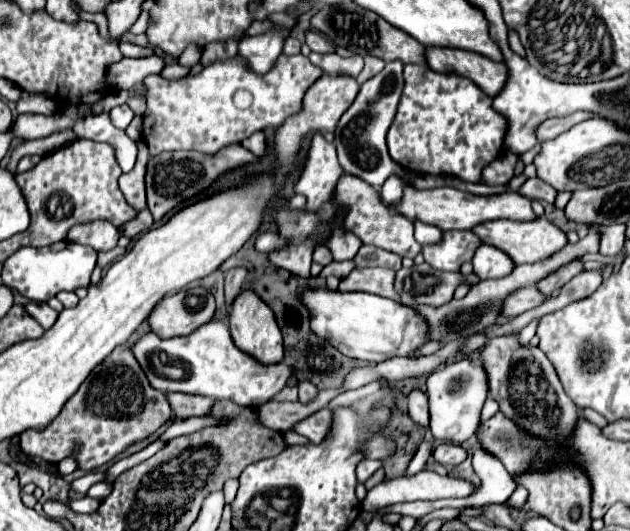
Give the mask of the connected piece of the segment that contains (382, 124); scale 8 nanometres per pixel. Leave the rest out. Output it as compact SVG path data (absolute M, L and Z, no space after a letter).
M395 60L385 64L385 68L369 78L355 102L351 104L351 108L341 116L337 128L335 128L335 148L339 154L339 164L343 166L345 174L353 174L369 184L375 184L377 188L389 178L389 176L399 176L403 180L405 186L411 186L407 172L403 170L403 166L399 166L387 152L387 144L385 144L385 136L387 130L397 114L397 106L403 94L403 62Z

